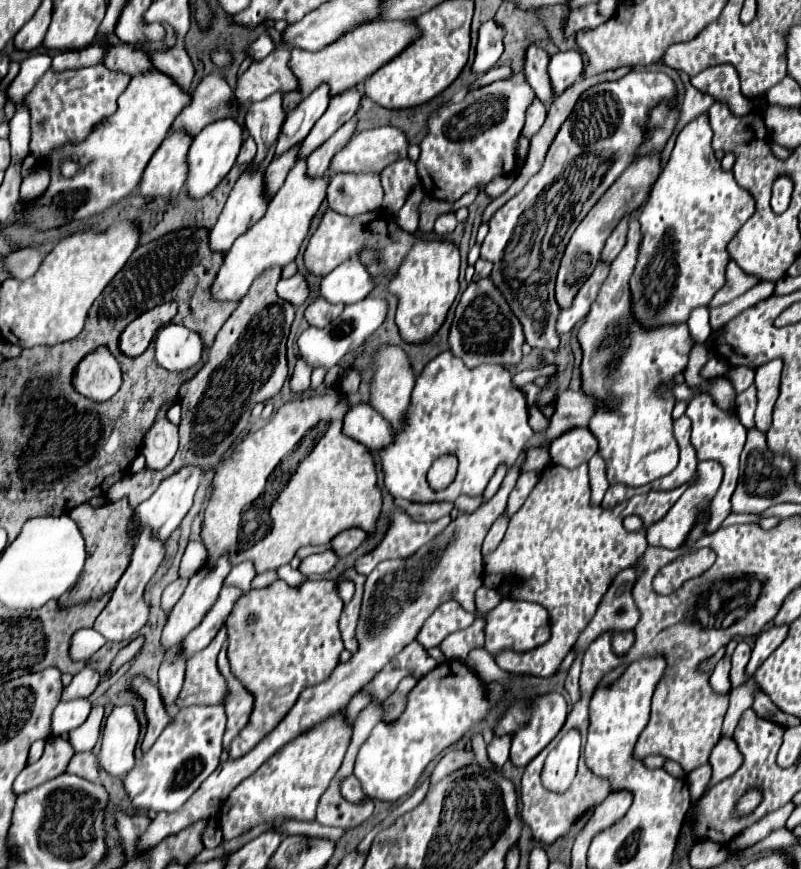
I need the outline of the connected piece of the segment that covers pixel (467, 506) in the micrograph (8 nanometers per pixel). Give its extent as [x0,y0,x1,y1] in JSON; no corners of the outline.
[454,495,482,513]

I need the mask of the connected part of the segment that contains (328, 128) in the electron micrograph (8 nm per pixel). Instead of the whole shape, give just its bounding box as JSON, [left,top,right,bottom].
[298,89,360,161]

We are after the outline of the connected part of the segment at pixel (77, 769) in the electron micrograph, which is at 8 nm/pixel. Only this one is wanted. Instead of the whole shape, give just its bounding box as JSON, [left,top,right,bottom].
[66,751,98,781]

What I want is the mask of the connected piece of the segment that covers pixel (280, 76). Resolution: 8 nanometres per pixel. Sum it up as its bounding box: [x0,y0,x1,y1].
[234,47,298,127]

